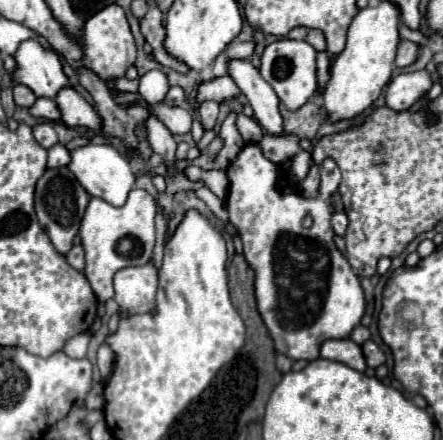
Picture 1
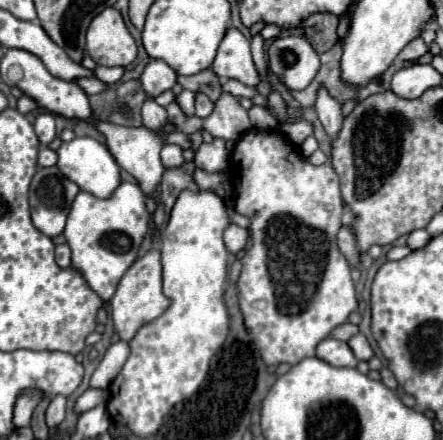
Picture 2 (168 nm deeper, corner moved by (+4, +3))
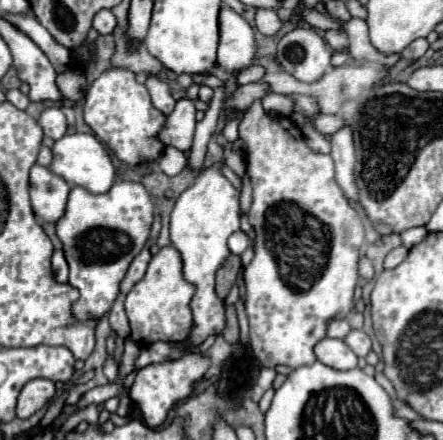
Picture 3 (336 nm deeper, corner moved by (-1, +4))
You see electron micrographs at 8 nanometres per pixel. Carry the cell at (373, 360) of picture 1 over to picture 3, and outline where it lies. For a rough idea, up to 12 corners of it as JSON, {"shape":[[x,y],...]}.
{"shape":[[351,330],[345,342],[357,356],[371,352],[371,338],[363,330]]}

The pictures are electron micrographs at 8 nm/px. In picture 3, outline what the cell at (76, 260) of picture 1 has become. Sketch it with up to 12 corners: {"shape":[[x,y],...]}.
{"shape":[[55,250],[51,264],[57,282],[67,282],[69,266],[63,250]]}

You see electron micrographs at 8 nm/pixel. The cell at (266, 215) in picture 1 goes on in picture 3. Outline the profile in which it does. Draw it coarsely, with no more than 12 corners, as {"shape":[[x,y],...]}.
{"shape":[[255,100],[239,124],[249,342],[313,364],[365,232],[333,158]]}

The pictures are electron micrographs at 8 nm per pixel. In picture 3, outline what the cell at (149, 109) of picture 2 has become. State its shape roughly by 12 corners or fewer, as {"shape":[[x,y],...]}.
{"shape":[[147,78],[145,86],[161,114],[169,116],[175,108],[169,84]]}

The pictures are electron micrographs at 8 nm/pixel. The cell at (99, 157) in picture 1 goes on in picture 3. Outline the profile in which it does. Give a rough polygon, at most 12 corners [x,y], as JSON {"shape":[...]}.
{"shape":[[65,134],[51,170],[105,194],[115,166],[95,134]]}

